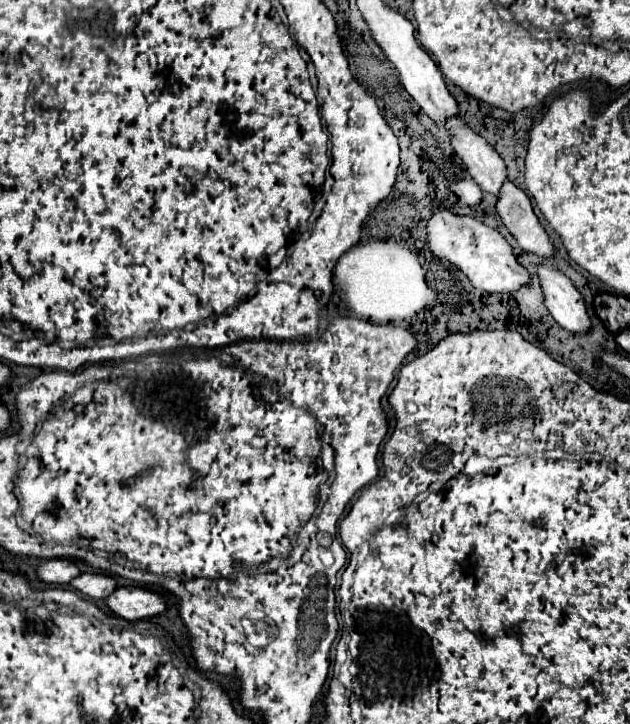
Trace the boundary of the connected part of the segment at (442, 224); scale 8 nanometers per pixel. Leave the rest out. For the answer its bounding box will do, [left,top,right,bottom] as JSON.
[428,210,532,292]

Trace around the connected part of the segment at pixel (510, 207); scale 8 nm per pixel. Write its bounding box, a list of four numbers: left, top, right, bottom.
[496,182,558,258]

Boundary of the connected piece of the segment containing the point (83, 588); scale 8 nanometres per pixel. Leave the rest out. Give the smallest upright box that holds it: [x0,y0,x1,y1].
[68,572,116,600]

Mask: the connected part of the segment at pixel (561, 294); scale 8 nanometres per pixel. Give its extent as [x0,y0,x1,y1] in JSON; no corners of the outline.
[536,266,592,334]

